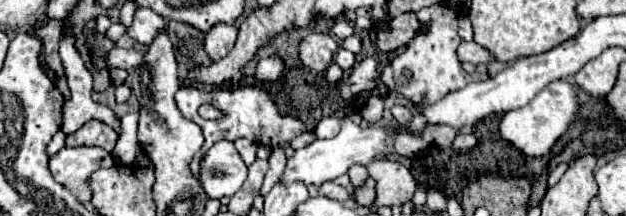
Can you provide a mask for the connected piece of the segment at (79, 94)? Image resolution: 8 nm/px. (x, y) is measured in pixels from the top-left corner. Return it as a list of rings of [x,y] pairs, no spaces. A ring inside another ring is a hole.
[[[66,29],[64,37],[62,37],[62,43],[60,43],[60,57],[62,57],[62,65],[64,65],[64,71],[66,71],[66,79],[68,79],[68,87],[70,87],[70,99],[64,103],[64,121],[62,121],[62,131],[64,135],[70,135],[70,133],[76,133],[86,121],[90,119],[98,119],[106,125],[110,125],[116,133],[120,133],[120,119],[116,117],[116,113],[106,107],[106,105],[100,105],[100,103],[94,103],[90,93],[92,93],[92,73],[86,69],[78,49],[76,49],[76,37],[70,29]]]

